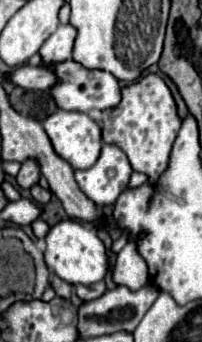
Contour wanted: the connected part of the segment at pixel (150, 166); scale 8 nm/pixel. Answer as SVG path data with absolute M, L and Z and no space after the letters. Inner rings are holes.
M150 73L142 79L122 87L122 101L116 109L110 111L110 117L104 113L104 141L116 143L128 155L134 171L146 173L150 183L156 183L160 175L168 169L168 159L172 151L172 143L180 131L182 119L176 113L176 103L172 99L166 83Z

